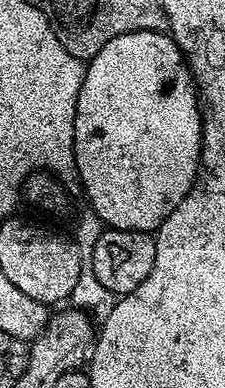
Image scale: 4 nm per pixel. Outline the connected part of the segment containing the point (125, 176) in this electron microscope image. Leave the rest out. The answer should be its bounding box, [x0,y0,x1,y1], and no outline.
[74,31,203,233]

